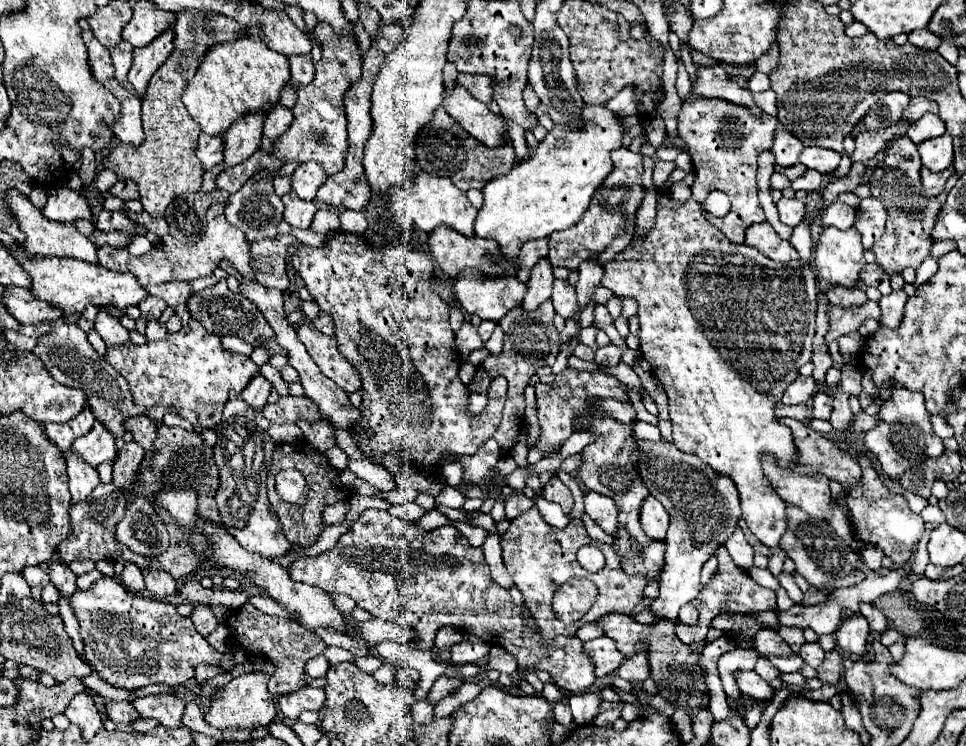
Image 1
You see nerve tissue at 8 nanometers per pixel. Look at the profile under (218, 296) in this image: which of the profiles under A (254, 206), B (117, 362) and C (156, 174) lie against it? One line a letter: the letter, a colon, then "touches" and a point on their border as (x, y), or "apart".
A: apart
B: touches (204, 327)
C: apart

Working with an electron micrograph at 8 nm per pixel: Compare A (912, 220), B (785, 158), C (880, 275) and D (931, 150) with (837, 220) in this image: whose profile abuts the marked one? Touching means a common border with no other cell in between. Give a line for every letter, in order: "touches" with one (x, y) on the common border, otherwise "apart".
A: apart
B: apart
C: apart
D: apart

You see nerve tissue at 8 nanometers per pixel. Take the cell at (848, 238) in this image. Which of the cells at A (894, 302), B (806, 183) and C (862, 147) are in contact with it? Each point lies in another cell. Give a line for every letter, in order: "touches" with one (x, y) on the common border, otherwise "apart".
A: apart
B: apart
C: apart

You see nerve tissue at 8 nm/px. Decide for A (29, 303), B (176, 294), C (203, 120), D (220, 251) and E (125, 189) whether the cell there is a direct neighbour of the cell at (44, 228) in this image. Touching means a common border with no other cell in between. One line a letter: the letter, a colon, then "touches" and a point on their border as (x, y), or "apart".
A: apart
B: apart
C: apart
D: touches (97, 255)
E: apart

